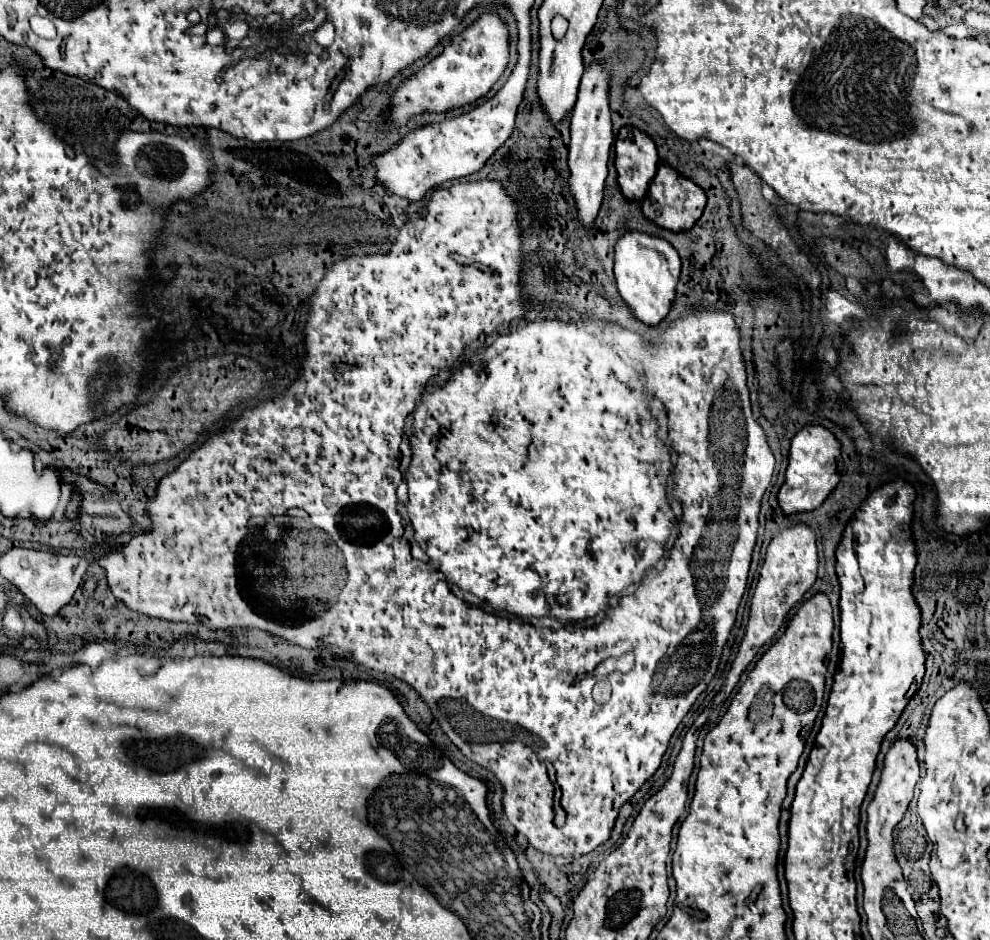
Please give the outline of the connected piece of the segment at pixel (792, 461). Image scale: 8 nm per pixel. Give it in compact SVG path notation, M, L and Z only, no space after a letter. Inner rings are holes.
M809 425L793 437L789 449L789 465L785 473L785 483L779 493L779 505L789 515L795 511L813 511L817 509L837 487L839 473L837 473L837 459L841 457L841 445L835 435L821 427Z

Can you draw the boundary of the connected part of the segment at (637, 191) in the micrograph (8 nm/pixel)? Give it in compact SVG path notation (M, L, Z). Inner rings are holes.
M627 125L617 135L615 155L617 181L623 195L631 201L643 199L659 165L653 139L641 129Z

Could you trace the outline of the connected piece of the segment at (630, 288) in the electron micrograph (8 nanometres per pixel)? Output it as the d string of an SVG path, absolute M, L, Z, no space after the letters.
M625 231L615 243L615 279L619 293L633 315L647 325L655 325L667 317L675 297L673 293L679 281L679 271L679 253L661 237L653 237L643 231Z

